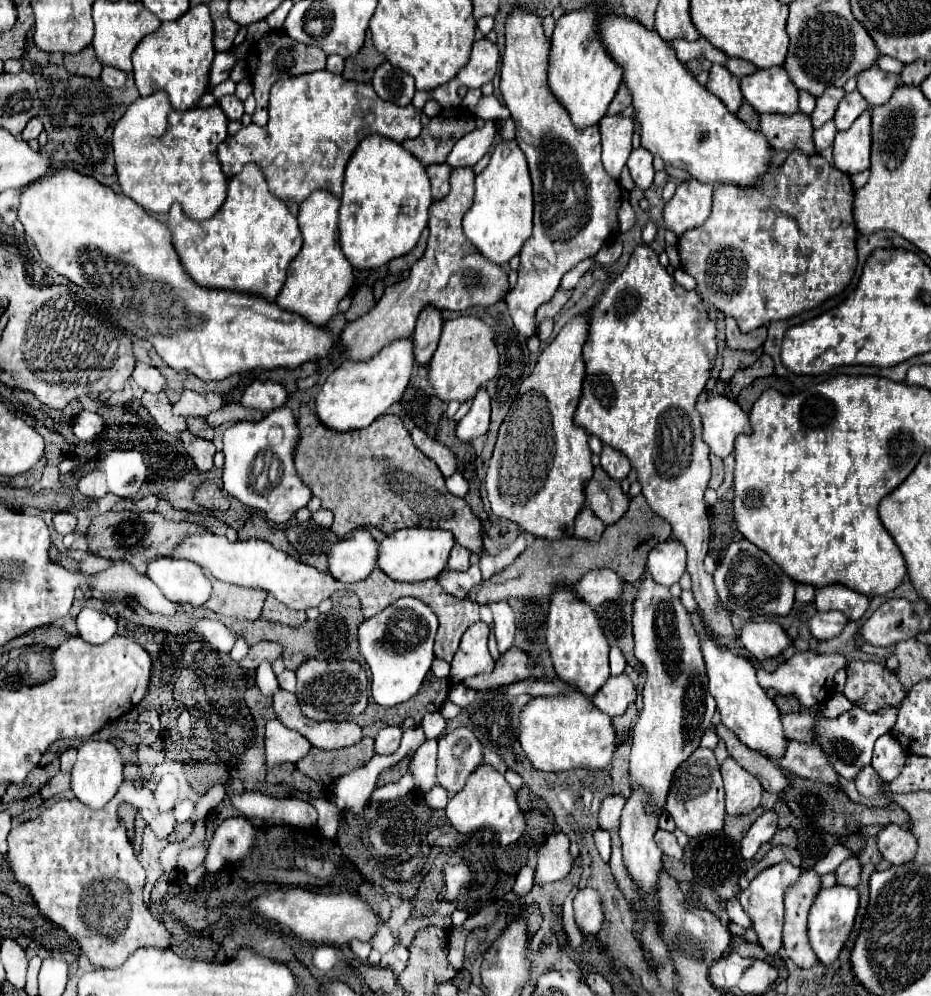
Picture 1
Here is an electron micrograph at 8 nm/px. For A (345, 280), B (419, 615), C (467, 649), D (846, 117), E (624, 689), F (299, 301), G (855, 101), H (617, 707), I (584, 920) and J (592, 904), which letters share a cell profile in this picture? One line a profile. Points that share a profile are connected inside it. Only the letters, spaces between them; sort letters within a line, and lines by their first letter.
A F
B
C
D G
E H
I J

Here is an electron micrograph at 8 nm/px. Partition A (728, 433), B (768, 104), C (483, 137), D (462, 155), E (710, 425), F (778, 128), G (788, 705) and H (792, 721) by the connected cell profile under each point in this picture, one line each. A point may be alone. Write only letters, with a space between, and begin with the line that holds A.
A E
B
C D
F
G
H

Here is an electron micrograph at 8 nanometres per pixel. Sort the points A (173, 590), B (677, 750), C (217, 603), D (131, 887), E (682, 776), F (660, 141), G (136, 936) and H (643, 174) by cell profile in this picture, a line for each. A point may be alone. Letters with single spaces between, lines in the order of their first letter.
A
B
C
D G
E
F
H

